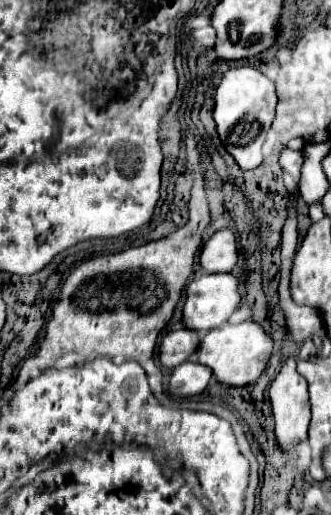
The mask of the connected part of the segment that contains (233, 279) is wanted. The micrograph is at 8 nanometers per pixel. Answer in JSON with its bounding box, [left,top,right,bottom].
[184,274,240,332]

